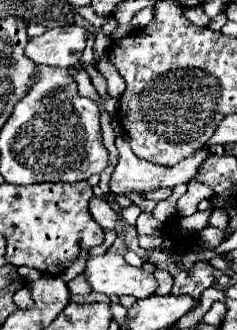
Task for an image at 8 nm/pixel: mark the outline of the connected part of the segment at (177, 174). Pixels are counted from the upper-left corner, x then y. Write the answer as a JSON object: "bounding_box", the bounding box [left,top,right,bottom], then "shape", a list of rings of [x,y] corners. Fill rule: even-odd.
{"bounding_box":[110,134,210,194],"shape":[[[120,134],[116,138],[116,148],[120,152],[120,160],[110,176],[110,192],[114,194],[130,194],[130,192],[148,192],[148,190],[154,190],[154,188],[162,188],[162,186],[176,186],[180,182],[190,182],[192,180],[192,174],[196,174],[196,170],[200,168],[200,164],[210,156],[210,152],[206,148],[200,148],[196,150],[196,154],[192,154],[192,158],[186,158],[184,162],[172,166],[172,168],[164,168],[164,166],[156,166],[152,162],[146,162],[146,160],[140,160],[132,150],[130,150],[130,140],[128,136]]]}

